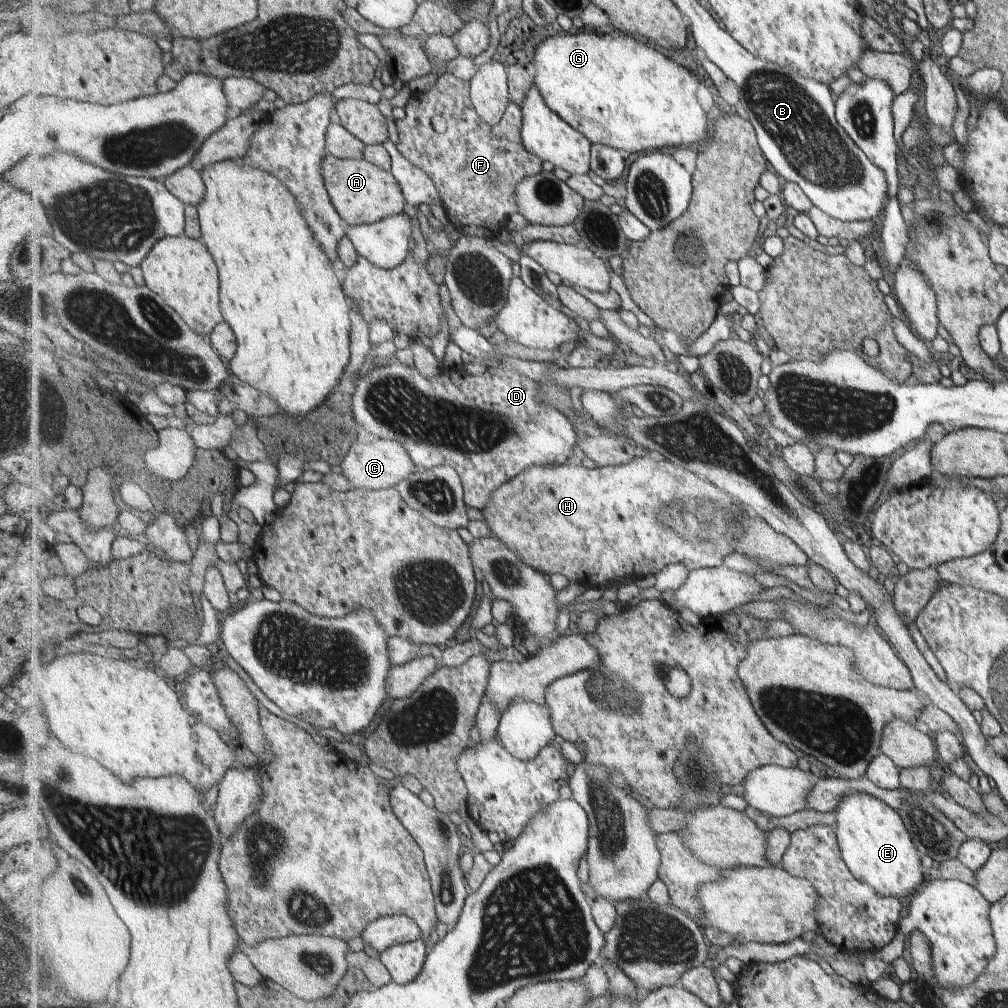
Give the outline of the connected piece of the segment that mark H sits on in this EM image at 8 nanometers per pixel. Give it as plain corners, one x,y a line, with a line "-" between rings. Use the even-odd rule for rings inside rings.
646,453
643,456
635,457
633,462
623,464
623,466
597,466
595,468
585,468
577,461
571,461
561,466
531,466
525,472
521,472
519,476
506,482
493,492
489,504
482,509
484,522
488,525
492,535
503,544
507,544
513,552
517,552
529,566
537,568
539,572
549,576
551,574
563,574
567,579
577,580
579,584
587,586
603,586
615,585
621,586
625,583
632,582
636,579
649,576
649,574
659,574
661,570
665,570
667,566
672,564
684,564
691,570
698,568
711,568
723,566
723,560
727,560
731,554
736,552
736,545
739,538
745,536
745,526
743,526
743,518
748,515
748,508
741,500
735,499
729,492
724,492
707,479
689,472
689,469
676,465
669,459
655,461
652,460

